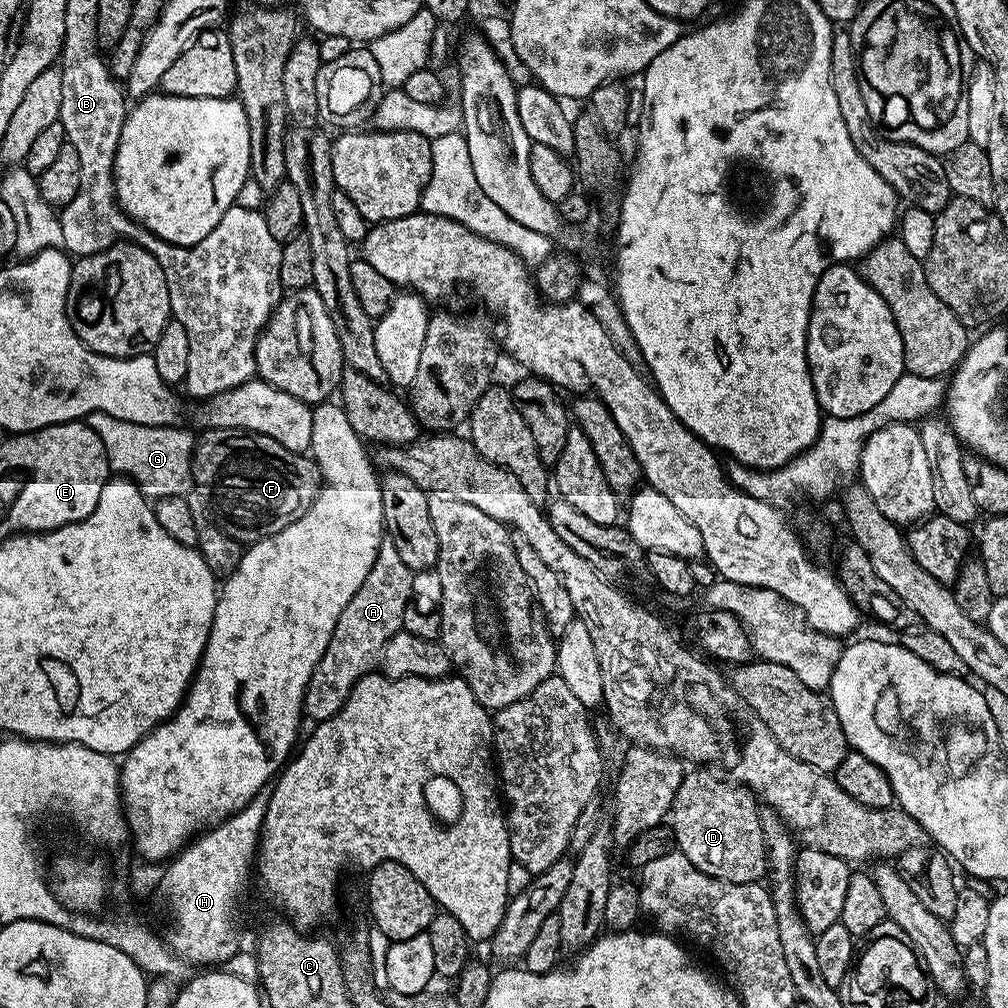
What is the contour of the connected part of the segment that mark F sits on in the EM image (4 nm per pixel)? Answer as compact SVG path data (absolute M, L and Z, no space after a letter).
M208 428L196 436L196 449L192 452L192 483L208 507L212 520L241 546L256 544L262 538L278 534L278 530L286 530L286 526L310 510L322 487L320 467L311 455L291 452L278 446L274 438L266 438L257 432L243 432L240 428Z

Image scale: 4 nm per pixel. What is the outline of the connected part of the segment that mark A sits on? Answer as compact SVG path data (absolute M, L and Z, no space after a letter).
M384 539L378 550L378 558L374 558L374 566L370 566L370 574L366 574L366 582L362 582L362 586L358 586L358 594L354 594L354 598L346 602L346 610L342 610L338 618L338 626L334 626L330 646L326 646L326 654L322 654L306 686L303 715L307 719L309 716L312 722L319 722L329 720L334 714L338 714L338 710L342 710L342 706L347 702L352 686L369 672L377 671L380 655L384 653L386 642L390 642L390 638L394 638L394 634L404 627L404 611L408 604L413 603L413 575L413 572L406 566L406 562L402 562L398 550L394 550L391 540Z

